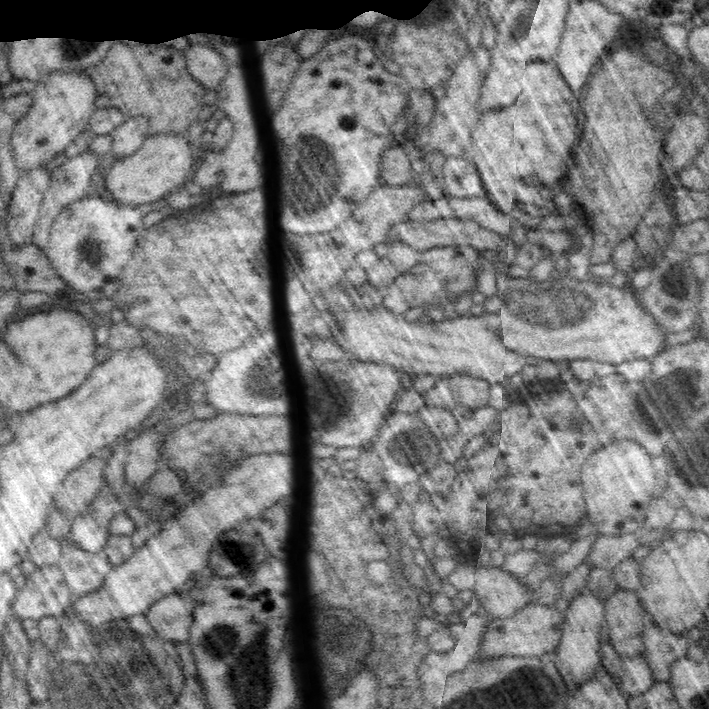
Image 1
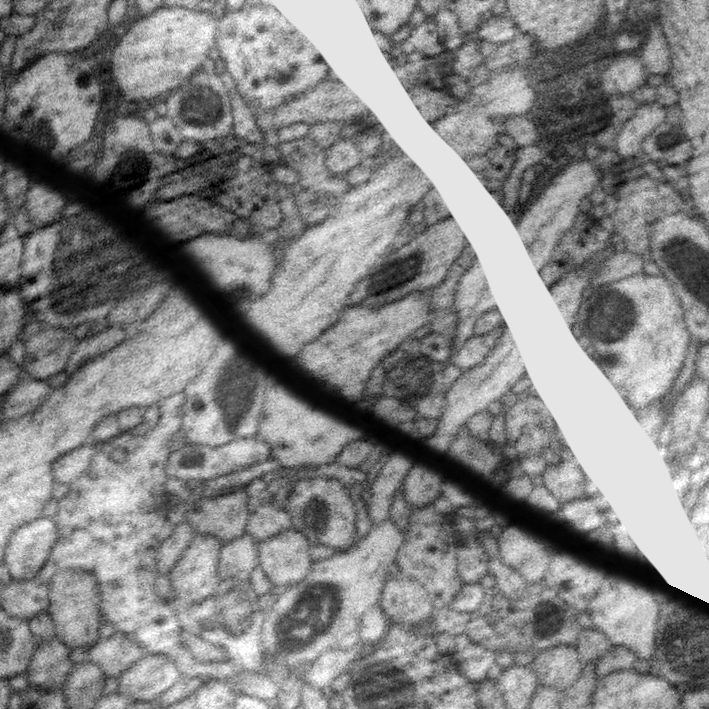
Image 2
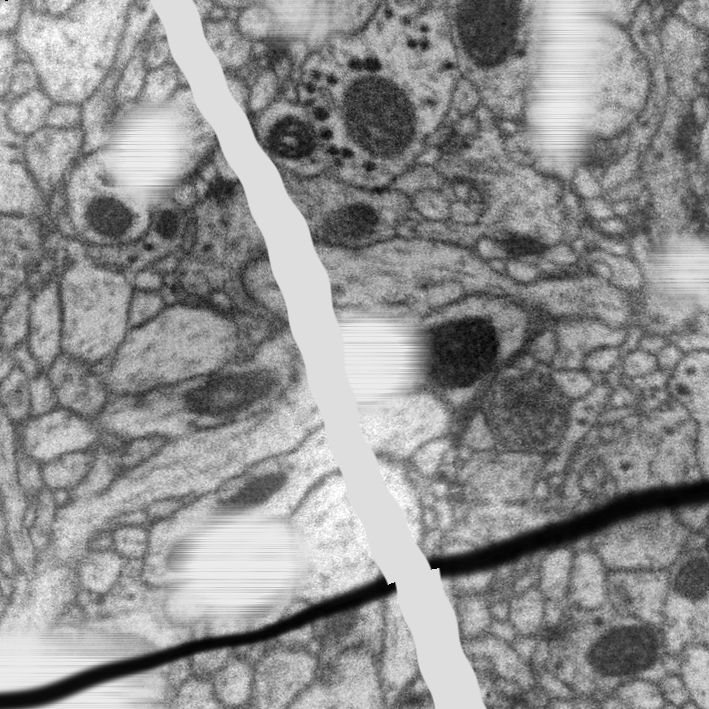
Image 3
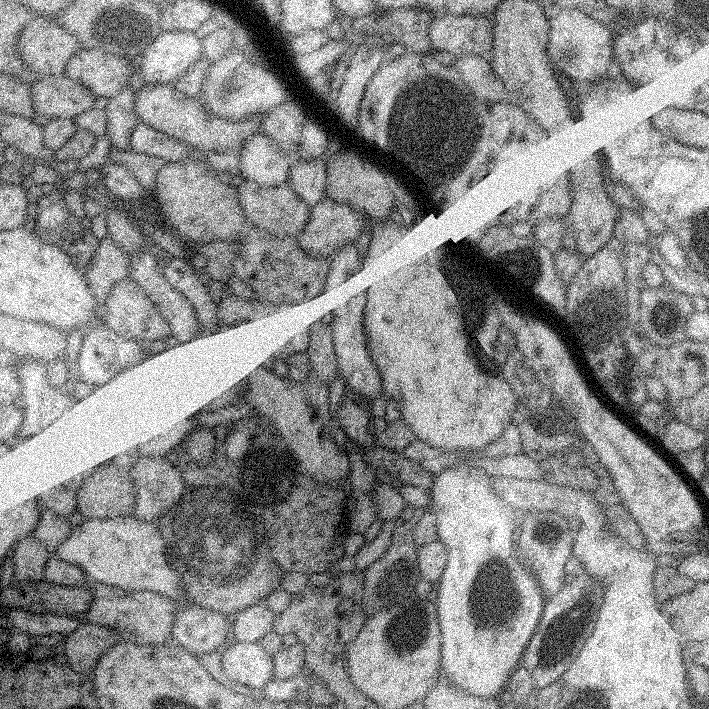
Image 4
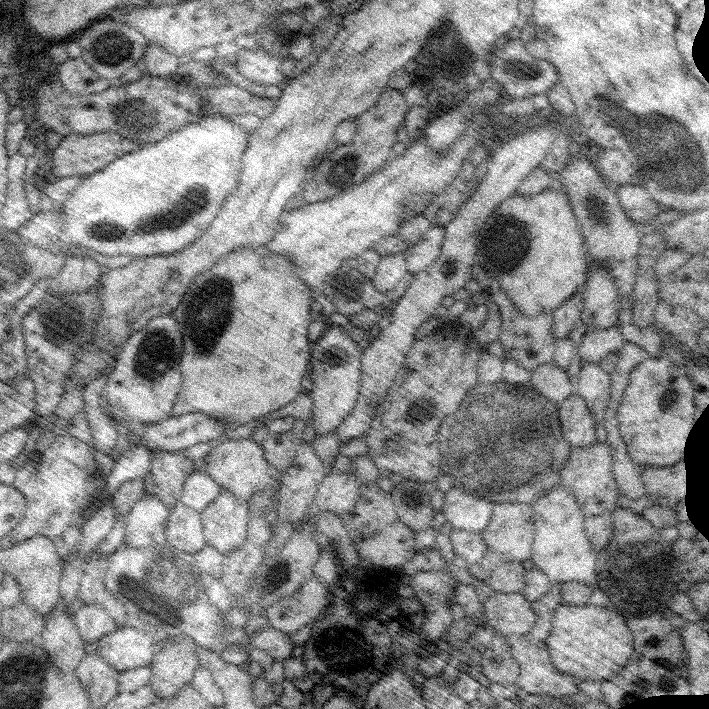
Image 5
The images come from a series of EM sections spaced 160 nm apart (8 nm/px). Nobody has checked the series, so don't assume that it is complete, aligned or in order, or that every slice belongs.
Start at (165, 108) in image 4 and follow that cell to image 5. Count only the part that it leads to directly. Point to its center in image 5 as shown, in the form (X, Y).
(173, 665)

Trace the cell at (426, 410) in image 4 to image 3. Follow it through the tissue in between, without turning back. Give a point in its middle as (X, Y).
(339, 531)

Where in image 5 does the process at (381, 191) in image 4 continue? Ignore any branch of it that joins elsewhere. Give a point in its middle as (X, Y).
(169, 469)

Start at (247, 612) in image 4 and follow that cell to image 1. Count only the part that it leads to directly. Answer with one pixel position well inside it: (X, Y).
(579, 656)

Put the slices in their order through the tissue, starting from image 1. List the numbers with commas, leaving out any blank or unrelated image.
1, 3, 2, 5, 4

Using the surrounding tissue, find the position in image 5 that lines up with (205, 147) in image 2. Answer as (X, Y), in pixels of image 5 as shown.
(124, 80)

